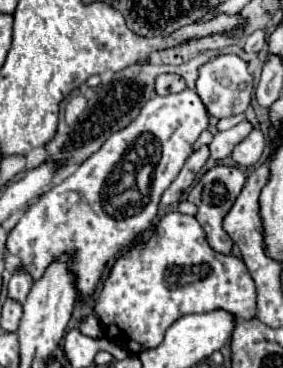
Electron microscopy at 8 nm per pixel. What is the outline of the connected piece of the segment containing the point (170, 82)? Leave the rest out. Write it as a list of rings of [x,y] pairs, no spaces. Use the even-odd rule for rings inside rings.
[[[160,74],[156,78],[156,92],[160,96],[166,96],[166,94],[174,94],[174,92],[182,92],[186,88],[186,82],[182,76],[178,74]]]

